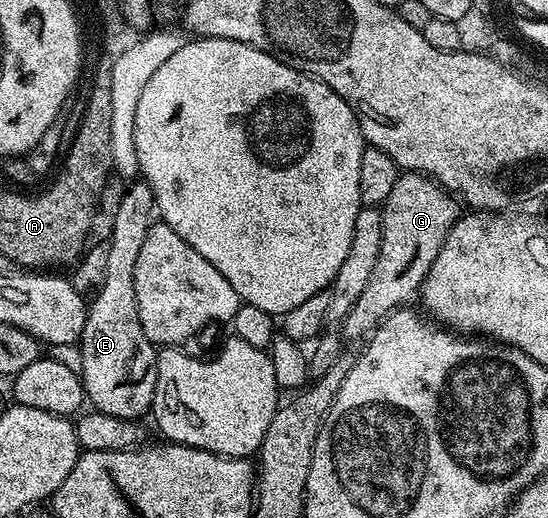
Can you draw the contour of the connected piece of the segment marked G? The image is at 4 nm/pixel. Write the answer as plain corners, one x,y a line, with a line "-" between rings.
401,172
395,180
395,188
391,188
391,196
387,196
380,211
383,240
379,244
379,260
371,272
371,280
367,280
363,292
359,292
359,300
355,300
351,312
343,320
343,334
348,341
350,338
351,341
360,343
368,339
394,310
404,307
408,303
405,301
420,291
435,256
439,256
439,248
443,248
443,240
447,240
447,232
451,232
458,218
462,217
463,206
449,190
437,183
437,179
430,178
428,174

